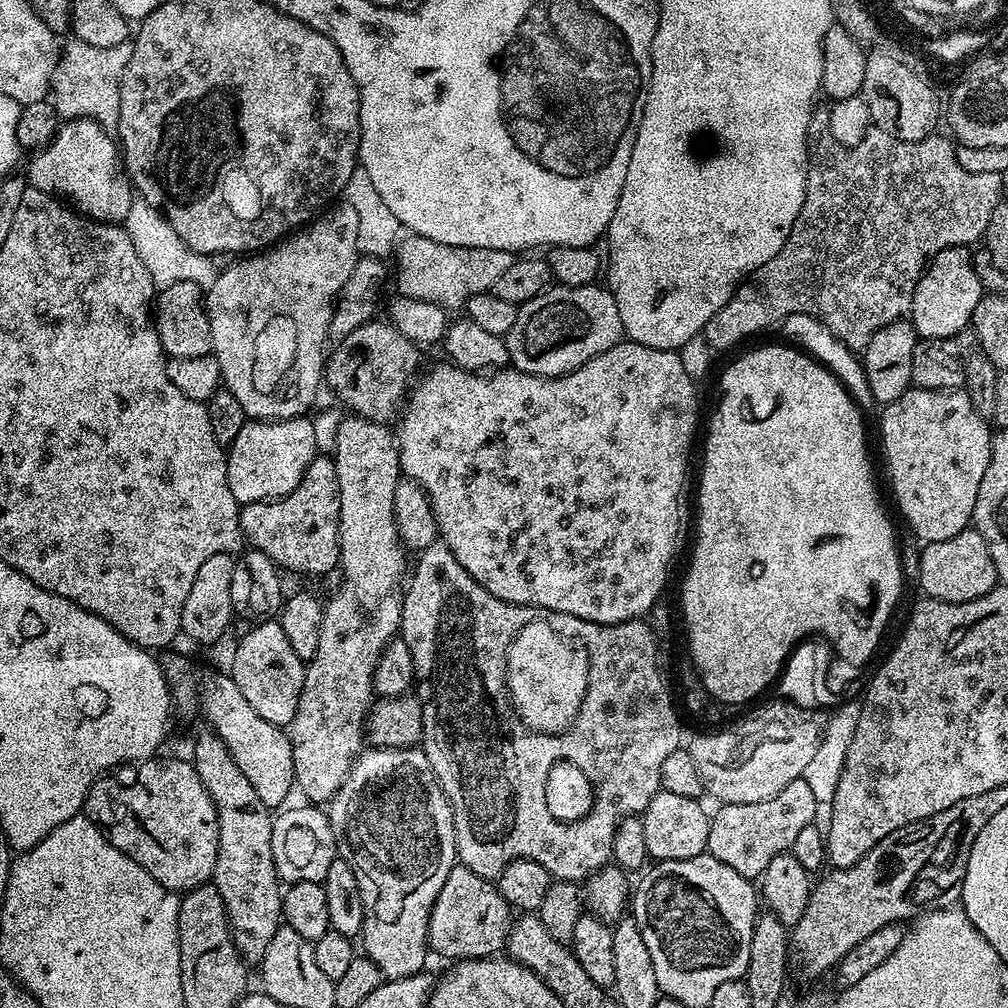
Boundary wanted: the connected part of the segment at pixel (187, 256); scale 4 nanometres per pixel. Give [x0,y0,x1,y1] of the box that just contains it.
[122,198,218,290]

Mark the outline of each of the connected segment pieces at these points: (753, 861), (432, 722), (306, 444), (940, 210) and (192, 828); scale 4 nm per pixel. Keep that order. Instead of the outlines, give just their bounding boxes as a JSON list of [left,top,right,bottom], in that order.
[[706,778,814,878],[399,542,639,882],[227,416,318,506],[702,127,1002,354],[82,756,218,894]]

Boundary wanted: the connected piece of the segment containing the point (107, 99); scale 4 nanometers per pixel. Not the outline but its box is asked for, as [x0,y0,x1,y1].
[50,38,131,129]

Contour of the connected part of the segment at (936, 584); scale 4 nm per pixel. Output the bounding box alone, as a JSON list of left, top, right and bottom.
[920,526,998,604]

